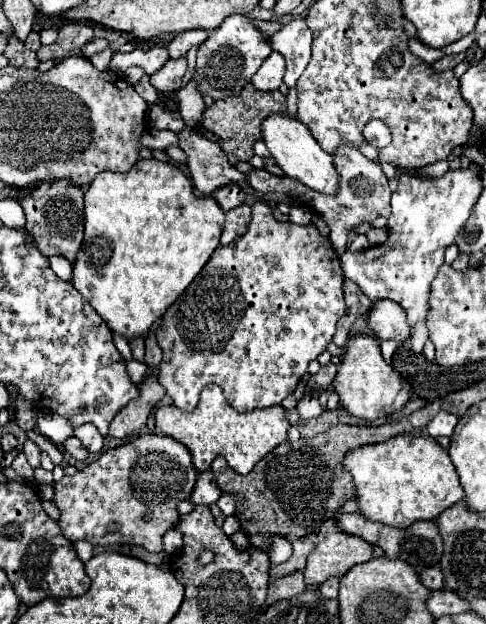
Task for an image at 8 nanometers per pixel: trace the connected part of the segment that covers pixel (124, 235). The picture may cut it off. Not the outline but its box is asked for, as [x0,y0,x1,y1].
[73,159,225,339]

